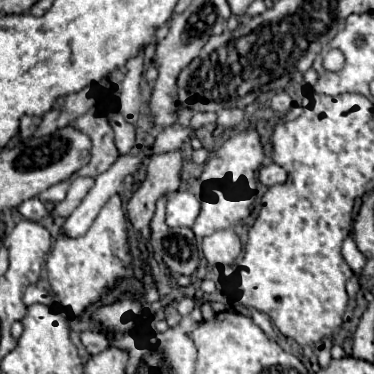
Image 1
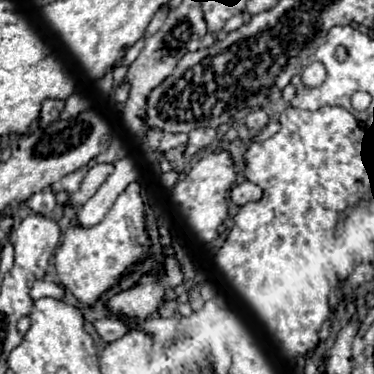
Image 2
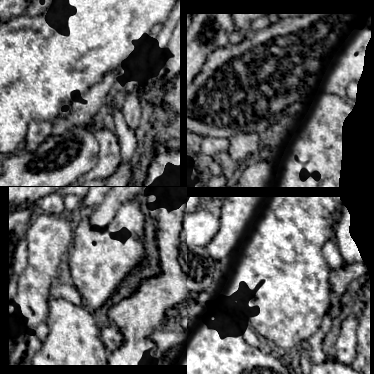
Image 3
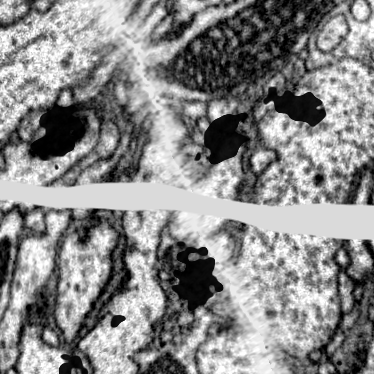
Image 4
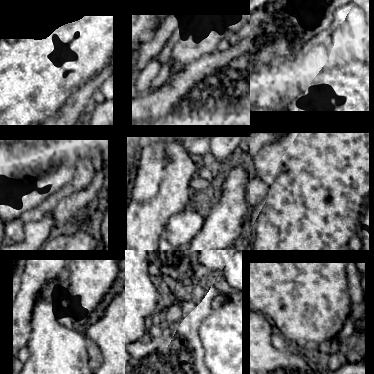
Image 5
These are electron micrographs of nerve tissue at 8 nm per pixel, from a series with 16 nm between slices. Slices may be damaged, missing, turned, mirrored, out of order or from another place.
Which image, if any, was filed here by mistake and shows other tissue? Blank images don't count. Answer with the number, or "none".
none

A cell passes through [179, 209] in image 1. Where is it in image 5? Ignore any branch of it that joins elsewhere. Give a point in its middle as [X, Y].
[180, 231]

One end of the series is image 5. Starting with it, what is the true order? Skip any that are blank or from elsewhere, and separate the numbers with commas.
5, 4, 3, 2, 1

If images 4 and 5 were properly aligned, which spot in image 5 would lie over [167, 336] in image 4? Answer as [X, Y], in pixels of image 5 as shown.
[157, 330]

